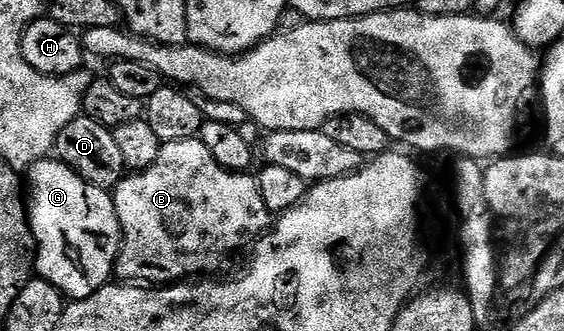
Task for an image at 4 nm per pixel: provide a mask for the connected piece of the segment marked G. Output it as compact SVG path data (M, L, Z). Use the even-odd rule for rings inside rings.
M54 157L38 159L30 167L25 187L29 192L25 206L35 242L33 267L38 278L56 287L64 297L86 297L108 286L115 274L121 238L112 192L86 183Z

